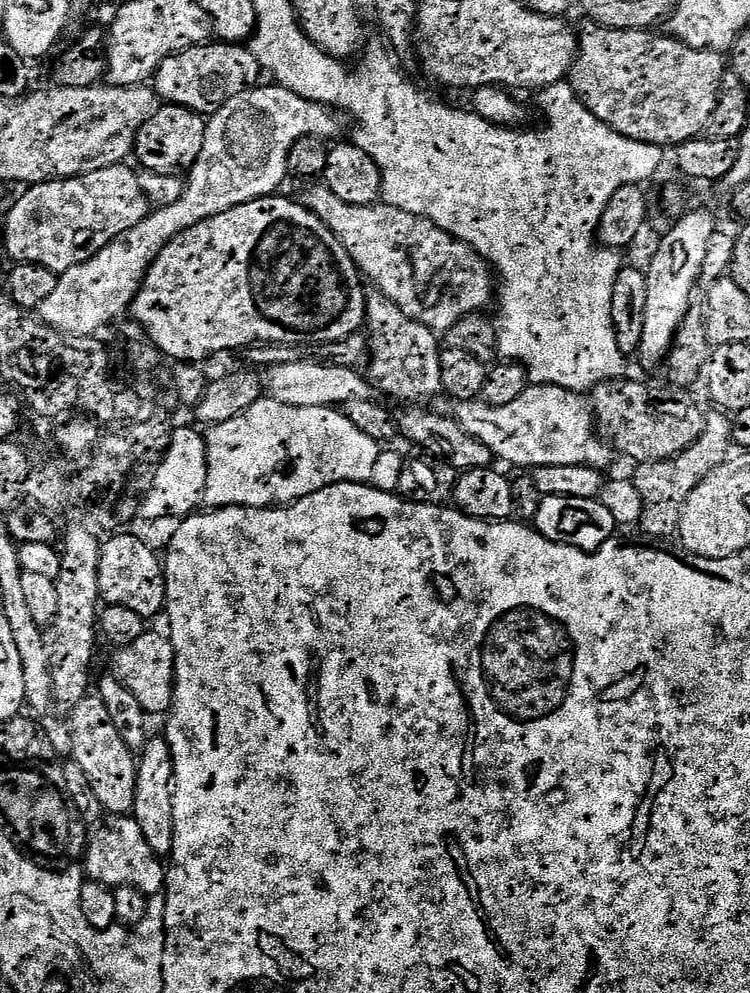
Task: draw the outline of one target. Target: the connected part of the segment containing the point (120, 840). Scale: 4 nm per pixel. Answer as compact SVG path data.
M120 818L113 828L108 828L105 832L100 832L88 844L88 857L84 860L84 868L88 871L87 879L96 881L104 885L105 888L119 888L134 890L137 888L140 892L145 892L148 896L156 896L165 891L166 888L166 868L161 857L156 855L150 842L147 840L146 834L143 832L142 826L138 824L135 818Z

